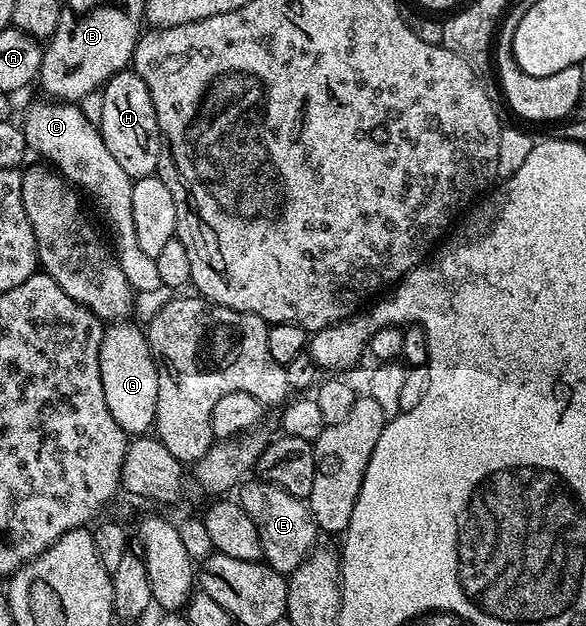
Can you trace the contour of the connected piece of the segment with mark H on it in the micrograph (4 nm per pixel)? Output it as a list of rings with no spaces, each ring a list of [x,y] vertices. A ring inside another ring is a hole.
[[[127,69],[114,74],[103,84],[101,92],[104,104],[98,128],[108,153],[133,180],[155,174],[162,154],[162,138],[147,85],[132,69]]]

